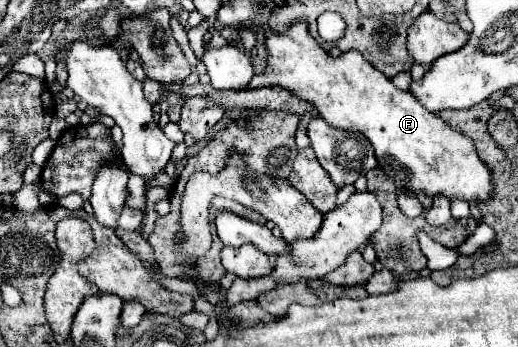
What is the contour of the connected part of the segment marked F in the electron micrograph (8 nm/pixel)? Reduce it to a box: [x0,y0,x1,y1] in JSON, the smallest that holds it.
[248,21,492,203]

